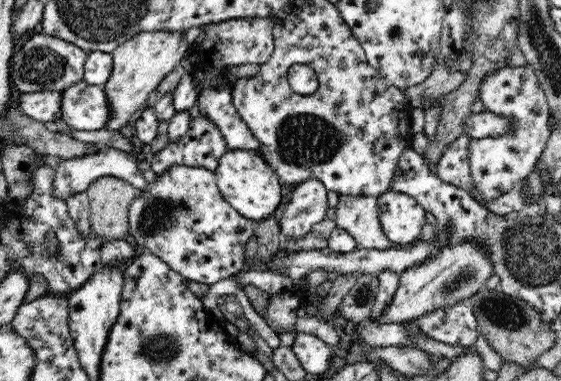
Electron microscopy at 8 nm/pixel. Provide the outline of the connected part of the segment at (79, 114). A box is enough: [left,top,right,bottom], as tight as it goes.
[60,81,108,131]

